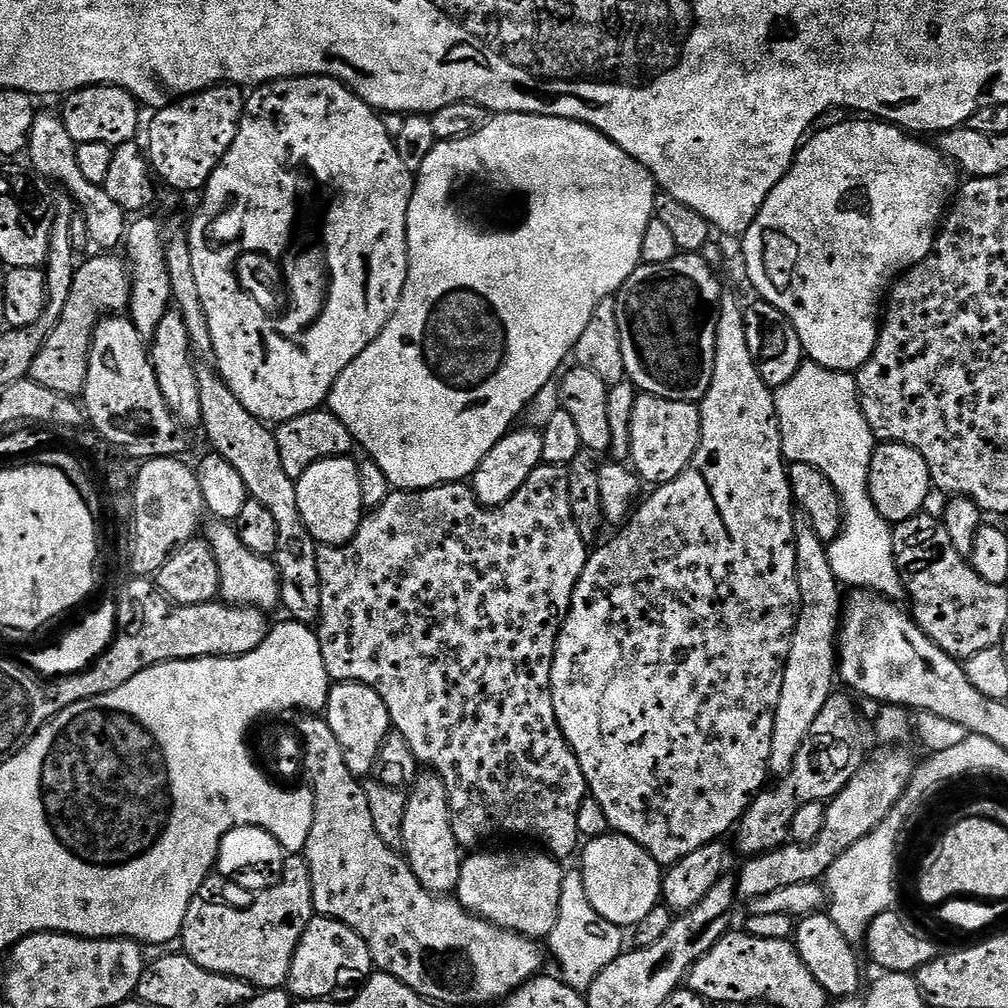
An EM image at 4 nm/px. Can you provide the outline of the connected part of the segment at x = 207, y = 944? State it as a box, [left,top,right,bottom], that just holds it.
[179,854,313,990]

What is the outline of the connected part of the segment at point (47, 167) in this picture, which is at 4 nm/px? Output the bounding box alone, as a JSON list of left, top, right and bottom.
[26,111,130,252]

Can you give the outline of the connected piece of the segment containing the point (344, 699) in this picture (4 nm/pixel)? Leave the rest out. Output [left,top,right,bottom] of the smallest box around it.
[326,682,393,778]

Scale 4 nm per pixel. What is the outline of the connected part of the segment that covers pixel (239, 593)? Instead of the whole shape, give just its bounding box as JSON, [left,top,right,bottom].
[206,522,280,610]

